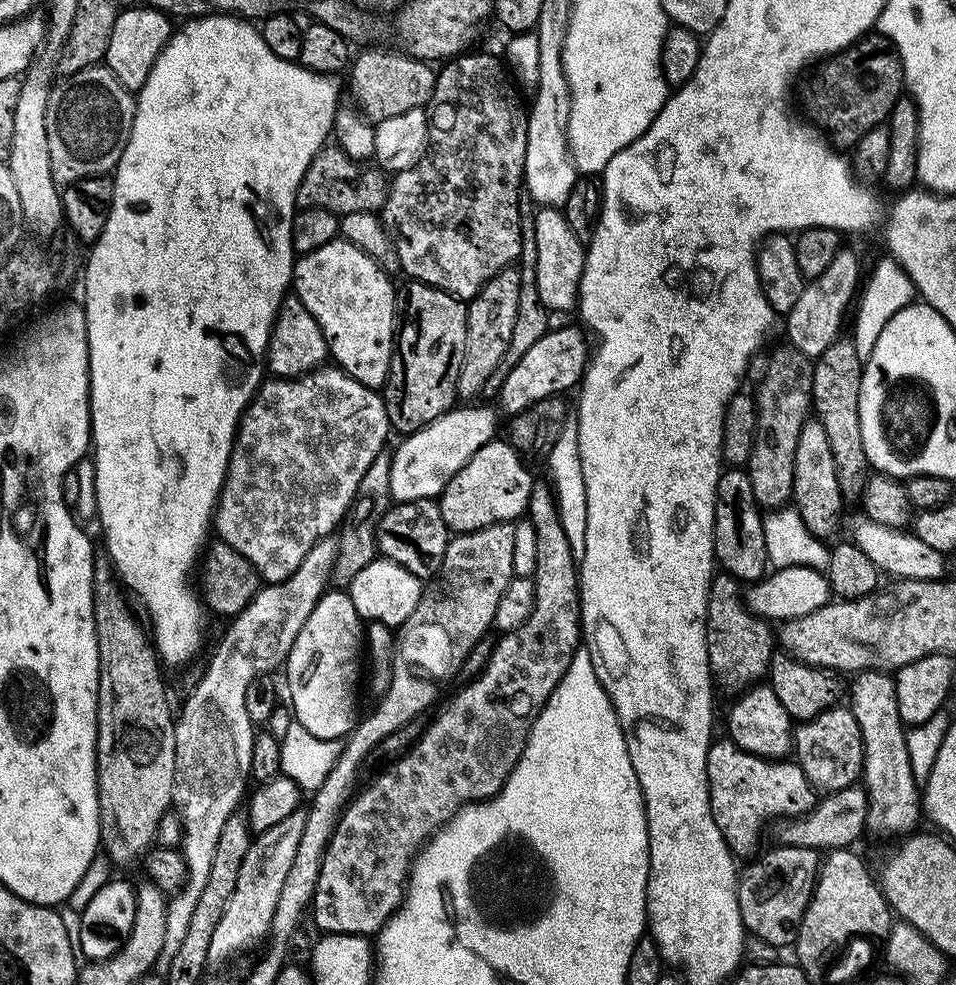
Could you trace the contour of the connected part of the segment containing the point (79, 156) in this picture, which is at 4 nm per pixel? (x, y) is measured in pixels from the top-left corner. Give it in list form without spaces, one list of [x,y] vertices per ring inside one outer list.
[[[107,66],[83,68],[72,76],[63,77],[53,87],[46,102],[46,138],[50,141],[50,170],[56,183],[67,186],[75,180],[111,173],[122,158],[122,150],[126,150],[135,117],[136,102],[133,93],[124,88],[118,78],[114,78]]]

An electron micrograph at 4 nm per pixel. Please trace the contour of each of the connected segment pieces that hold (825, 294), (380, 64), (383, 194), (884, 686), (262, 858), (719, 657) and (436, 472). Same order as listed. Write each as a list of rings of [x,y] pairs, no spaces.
[[[848,248],[840,249],[833,262],[826,266],[826,270],[818,278],[805,283],[794,307],[785,315],[789,345],[812,360],[824,353],[839,339],[844,314],[855,299],[861,278],[860,262],[855,252]]]
[[[368,46],[365,52],[355,53],[354,59],[350,64],[350,73],[352,72],[352,96],[354,99],[355,107],[359,108],[361,112],[364,113],[365,116],[368,117],[369,120],[373,122],[379,122],[381,120],[385,120],[386,118],[394,118],[398,114],[406,114],[406,110],[414,110],[415,108],[424,108],[425,105],[429,103],[432,99],[432,91],[434,90],[434,86],[436,85],[436,72],[434,71],[433,65],[431,63],[425,62],[423,60],[418,60],[414,56],[408,55],[407,52],[403,50],[397,50],[395,52],[392,48],[372,48],[376,46]]]
[[[325,146],[310,162],[296,191],[296,203],[300,208],[330,210],[338,217],[358,210],[379,213],[388,197],[389,183],[389,177],[375,163],[350,158],[339,146]]]
[[[884,670],[855,673],[850,680],[850,707],[862,730],[864,770],[862,787],[868,793],[867,827],[884,836],[903,837],[922,820],[922,788],[911,769],[906,725],[899,716],[893,677]]]
[[[297,810],[290,818],[278,822],[278,826],[270,826],[270,830],[259,833],[253,839],[250,850],[246,850],[246,858],[238,869],[238,882],[234,886],[234,894],[230,894],[230,902],[226,902],[226,910],[222,910],[222,918],[214,929],[214,938],[210,938],[209,965],[224,964],[235,958],[239,952],[252,948],[268,935],[268,927],[274,918],[274,906],[278,906],[278,894],[282,894],[282,885],[286,883],[286,873],[294,863],[294,853],[298,851],[298,838],[302,838],[302,826],[306,824],[304,812]]]
[[[727,574],[713,575],[708,605],[706,606],[706,642],[708,643],[708,664],[712,667],[712,679],[717,685],[729,688],[732,694],[747,690],[763,681],[772,665],[774,655],[774,628],[769,621],[754,615],[744,604],[741,581]]]
[[[462,404],[453,407],[434,422],[409,433],[391,453],[390,488],[393,501],[427,500],[439,497],[450,478],[469,461],[486,442],[495,439],[498,412],[495,407]]]

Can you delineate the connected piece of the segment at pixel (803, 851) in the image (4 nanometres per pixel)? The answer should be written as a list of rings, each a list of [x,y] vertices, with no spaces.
[[[780,844],[779,846],[772,846],[772,848],[767,852],[767,850],[761,851],[759,855],[755,858],[749,859],[748,864],[739,869],[738,875],[736,877],[736,893],[738,894],[738,910],[742,914],[742,922],[744,923],[745,933],[757,936],[758,938],[764,939],[765,942],[770,942],[770,946],[774,946],[778,950],[784,950],[784,947],[795,945],[796,939],[798,938],[798,930],[802,926],[802,917],[806,914],[806,906],[810,902],[812,897],[812,891],[816,885],[816,875],[820,872],[820,861],[822,859],[821,853],[815,848],[807,848],[806,846],[786,846],[785,844]]]

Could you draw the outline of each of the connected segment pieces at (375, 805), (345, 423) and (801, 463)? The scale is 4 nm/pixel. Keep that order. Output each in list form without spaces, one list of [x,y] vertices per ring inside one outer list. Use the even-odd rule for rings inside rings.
[[[533,483],[532,493],[530,494],[530,502],[526,519],[534,526],[534,534],[538,537],[538,566],[534,566],[534,574],[532,581],[536,587],[536,597],[534,598],[534,610],[530,614],[530,618],[526,618],[526,622],[522,622],[522,626],[518,626],[518,630],[513,632],[503,633],[495,641],[492,649],[492,656],[488,663],[484,665],[484,669],[480,671],[479,676],[475,677],[468,685],[429,722],[416,737],[416,743],[389,766],[385,772],[380,772],[373,778],[372,784],[368,784],[364,789],[357,791],[355,795],[347,801],[344,812],[340,815],[340,820],[336,823],[336,829],[332,835],[332,841],[328,844],[328,848],[324,851],[322,858],[322,870],[318,874],[318,882],[316,889],[312,895],[310,905],[310,920],[313,920],[320,932],[334,935],[360,935],[371,937],[373,934],[379,933],[391,916],[400,909],[400,903],[404,900],[406,885],[408,883],[408,874],[412,870],[412,862],[416,858],[417,852],[432,839],[432,836],[440,828],[444,827],[460,809],[468,804],[476,804],[479,800],[488,800],[491,796],[497,796],[502,790],[502,786],[508,780],[508,776],[514,770],[514,766],[522,758],[524,748],[528,744],[528,735],[532,733],[534,722],[540,717],[540,712],[546,706],[546,702],[550,698],[550,694],[560,685],[562,678],[566,674],[566,670],[570,666],[570,662],[574,658],[577,648],[582,644],[582,629],[580,627],[580,574],[578,571],[578,557],[572,553],[570,542],[566,539],[566,532],[562,530],[562,520],[558,518],[558,506],[556,505],[556,496],[553,494],[551,487],[547,483]]]
[[[321,366],[315,368],[307,376],[265,379],[259,390],[256,391],[256,395],[252,397],[252,401],[248,403],[248,409],[245,410],[244,417],[236,428],[236,441],[230,454],[228,473],[220,491],[220,499],[216,502],[215,535],[230,546],[234,546],[234,550],[238,550],[238,554],[242,554],[242,558],[246,558],[246,562],[254,565],[257,572],[260,573],[261,581],[277,584],[290,578],[290,574],[294,574],[294,570],[298,570],[298,566],[302,566],[302,558],[306,558],[306,554],[310,554],[313,546],[319,540],[331,537],[343,524],[344,517],[348,515],[360,491],[362,478],[366,478],[366,470],[370,470],[370,462],[374,462],[374,458],[378,458],[378,454],[385,451],[384,443],[388,440],[388,432],[390,433],[390,425],[383,395],[377,389],[362,386],[362,382],[350,378],[340,368]]]
[[[817,418],[805,420],[798,433],[798,446],[794,450],[794,490],[791,503],[805,523],[810,534],[827,538],[836,532],[840,524],[840,507],[846,504],[846,497],[840,493],[838,470],[834,466],[834,453],[830,451],[830,438]]]

